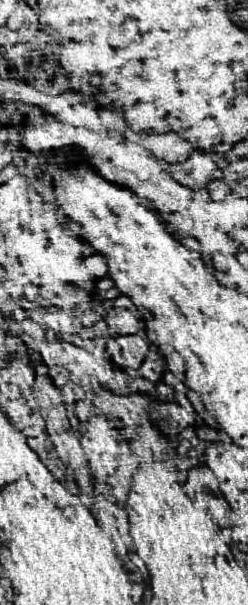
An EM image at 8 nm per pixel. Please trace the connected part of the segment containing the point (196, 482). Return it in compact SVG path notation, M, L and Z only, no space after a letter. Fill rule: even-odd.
M196 466L188 472L188 482L186 482L186 492L190 498L194 498L196 488L206 488L214 496L220 496L220 488L216 482L214 472L208 466Z

